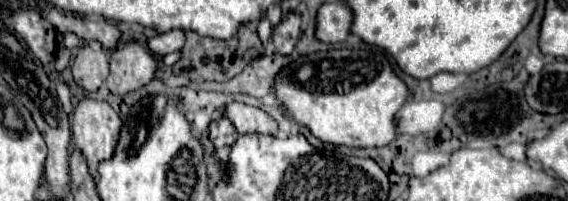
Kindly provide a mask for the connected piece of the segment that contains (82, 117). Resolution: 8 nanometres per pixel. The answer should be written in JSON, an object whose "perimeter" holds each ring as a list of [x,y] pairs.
{"perimeter":[[[82,99],[72,117],[74,145],[84,153],[90,173],[96,175],[98,163],[114,155],[118,145],[122,121],[116,111],[94,99]]]}

